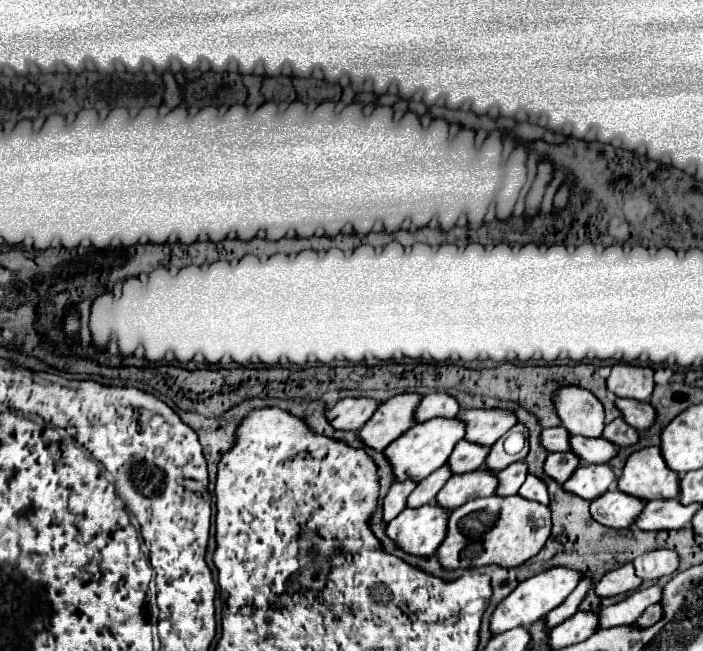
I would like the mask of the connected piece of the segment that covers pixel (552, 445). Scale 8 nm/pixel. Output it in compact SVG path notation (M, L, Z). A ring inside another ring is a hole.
M551 427L551 429L543 429L539 443L545 447L545 451L555 453L555 451L569 451L567 447L567 437L569 433L563 427Z

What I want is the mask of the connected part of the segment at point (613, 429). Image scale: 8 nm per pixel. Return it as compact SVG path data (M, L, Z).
M621 417L619 419L615 419L613 423L609 423L607 427L605 427L605 431L603 431L603 437L607 439L607 441L611 441L613 445L617 445L617 447L629 447L629 445L635 445L637 443L637 431L631 427L631 425L627 425Z

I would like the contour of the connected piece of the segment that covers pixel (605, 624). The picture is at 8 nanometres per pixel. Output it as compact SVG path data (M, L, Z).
M651 585L647 589L637 589L633 591L627 599L611 605L611 607L603 607L599 611L599 623L597 629L611 629L611 627L621 627L621 625L629 625L631 621L635 621L635 617L639 617L649 605L655 605L661 601L663 595L663 587L661 585Z

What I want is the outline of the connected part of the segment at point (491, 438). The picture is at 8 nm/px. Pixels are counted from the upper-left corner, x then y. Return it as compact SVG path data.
M467 409L457 415L465 423L465 441L481 447L493 447L517 421L503 409Z

